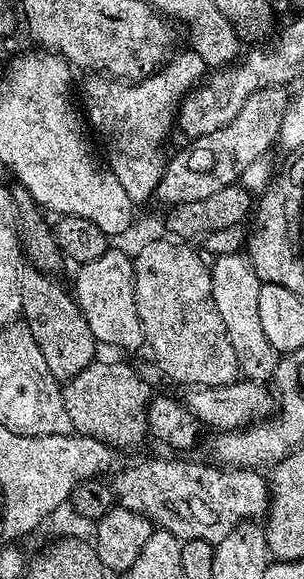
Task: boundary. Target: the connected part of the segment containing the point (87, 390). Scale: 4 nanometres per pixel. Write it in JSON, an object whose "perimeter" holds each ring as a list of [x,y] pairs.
{"perimeter":[[[93,362],[85,369],[81,369],[77,377],[66,380],[62,384],[62,393],[65,409],[68,410],[74,430],[78,434],[109,443],[115,449],[131,447],[134,443],[141,442],[143,438],[148,438],[148,407],[153,398],[153,390],[151,391],[150,385],[129,364]]]}

